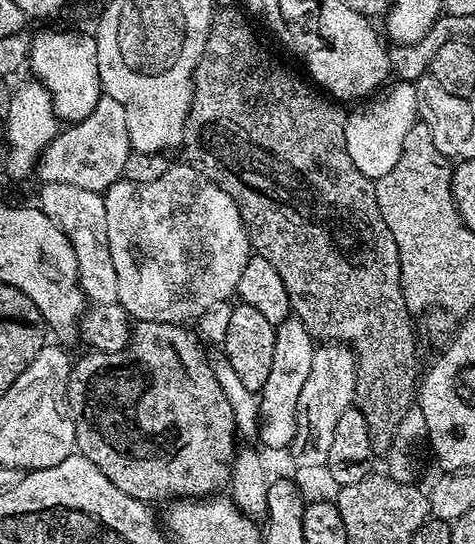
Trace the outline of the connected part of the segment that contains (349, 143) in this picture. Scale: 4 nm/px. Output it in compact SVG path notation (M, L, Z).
M400 80L395 85L385 97L378 96L360 104L360 108L352 110L347 118L346 151L357 169L372 181L380 179L397 165L405 136L412 125L418 122L419 110L414 82Z

